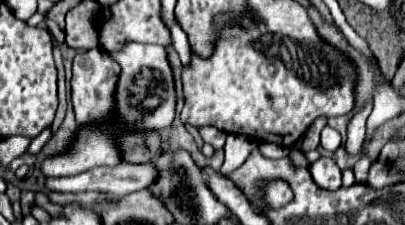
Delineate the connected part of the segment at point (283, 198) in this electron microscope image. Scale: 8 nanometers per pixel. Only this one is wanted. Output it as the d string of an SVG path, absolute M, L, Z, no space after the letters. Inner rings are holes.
M284 180L266 182L264 184L264 198L272 208L280 208L292 200L292 190Z

